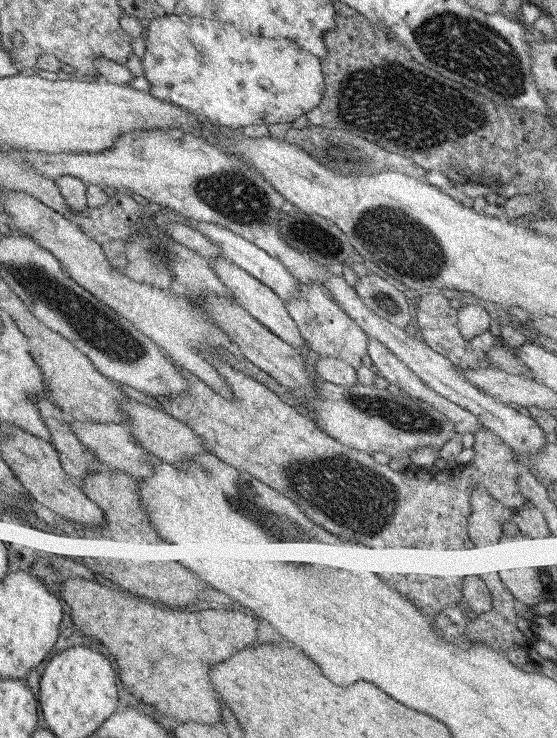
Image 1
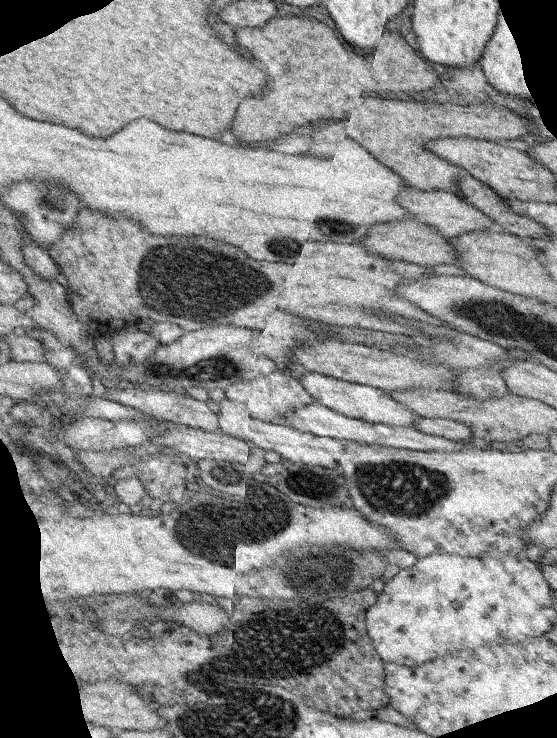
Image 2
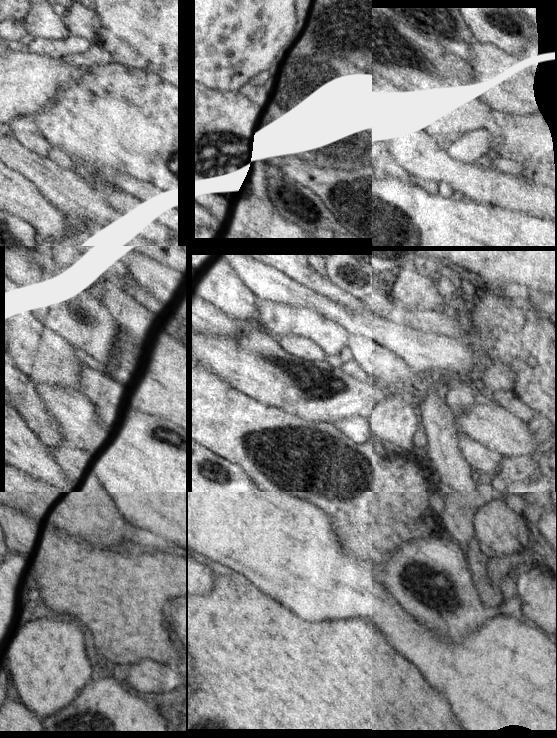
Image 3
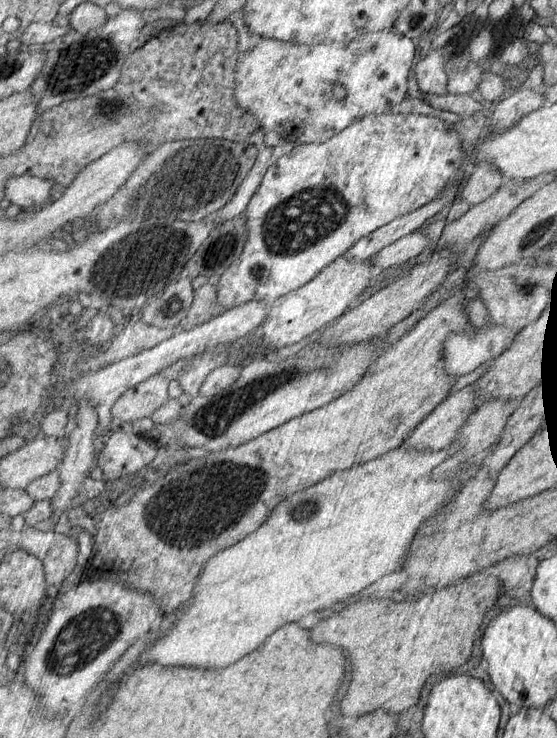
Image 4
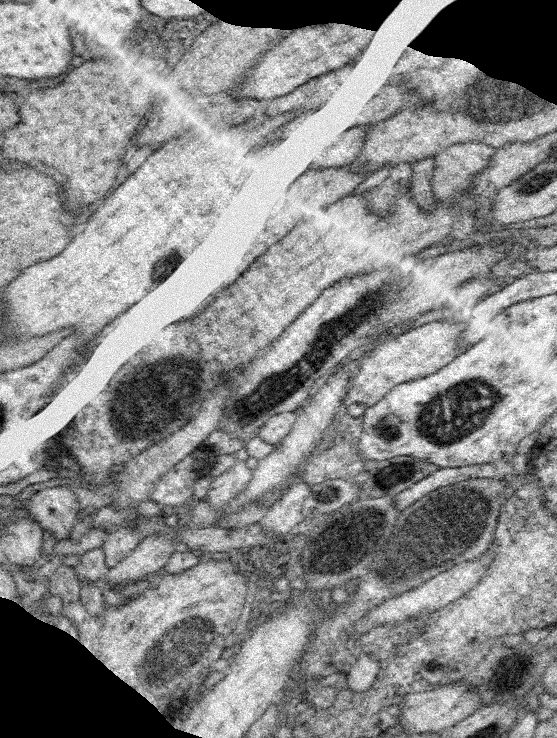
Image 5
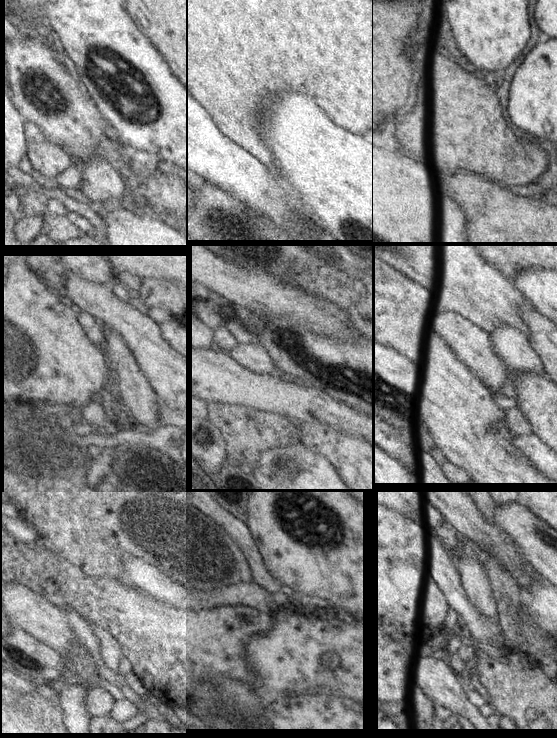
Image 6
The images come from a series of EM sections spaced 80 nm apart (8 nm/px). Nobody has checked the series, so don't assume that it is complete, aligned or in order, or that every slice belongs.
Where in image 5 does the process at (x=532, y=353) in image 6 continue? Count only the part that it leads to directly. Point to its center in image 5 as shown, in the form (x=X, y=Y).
(x=337, y=149)

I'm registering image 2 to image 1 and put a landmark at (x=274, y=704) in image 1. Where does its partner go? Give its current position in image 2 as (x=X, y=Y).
(x=184, y=72)

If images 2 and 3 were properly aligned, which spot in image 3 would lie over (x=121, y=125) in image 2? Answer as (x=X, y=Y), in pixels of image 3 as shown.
(x=334, y=627)

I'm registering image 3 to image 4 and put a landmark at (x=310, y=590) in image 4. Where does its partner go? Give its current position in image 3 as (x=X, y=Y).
(x=200, y=533)

